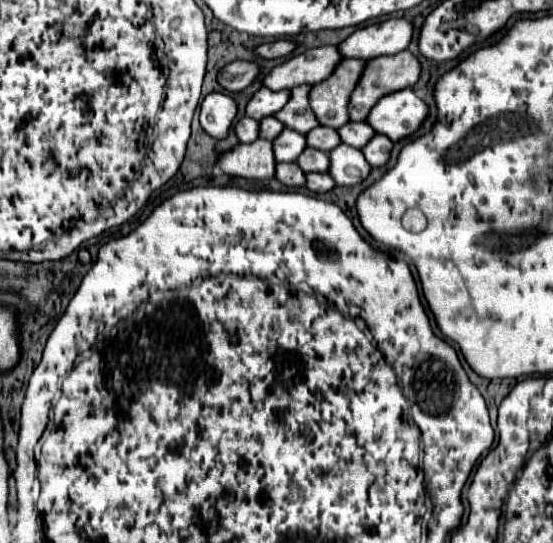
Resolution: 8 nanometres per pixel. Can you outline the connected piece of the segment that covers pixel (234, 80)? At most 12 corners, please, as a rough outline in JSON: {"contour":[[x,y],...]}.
{"contour":[[233,61],[219,73],[227,91],[243,91],[259,77],[259,65]]}

